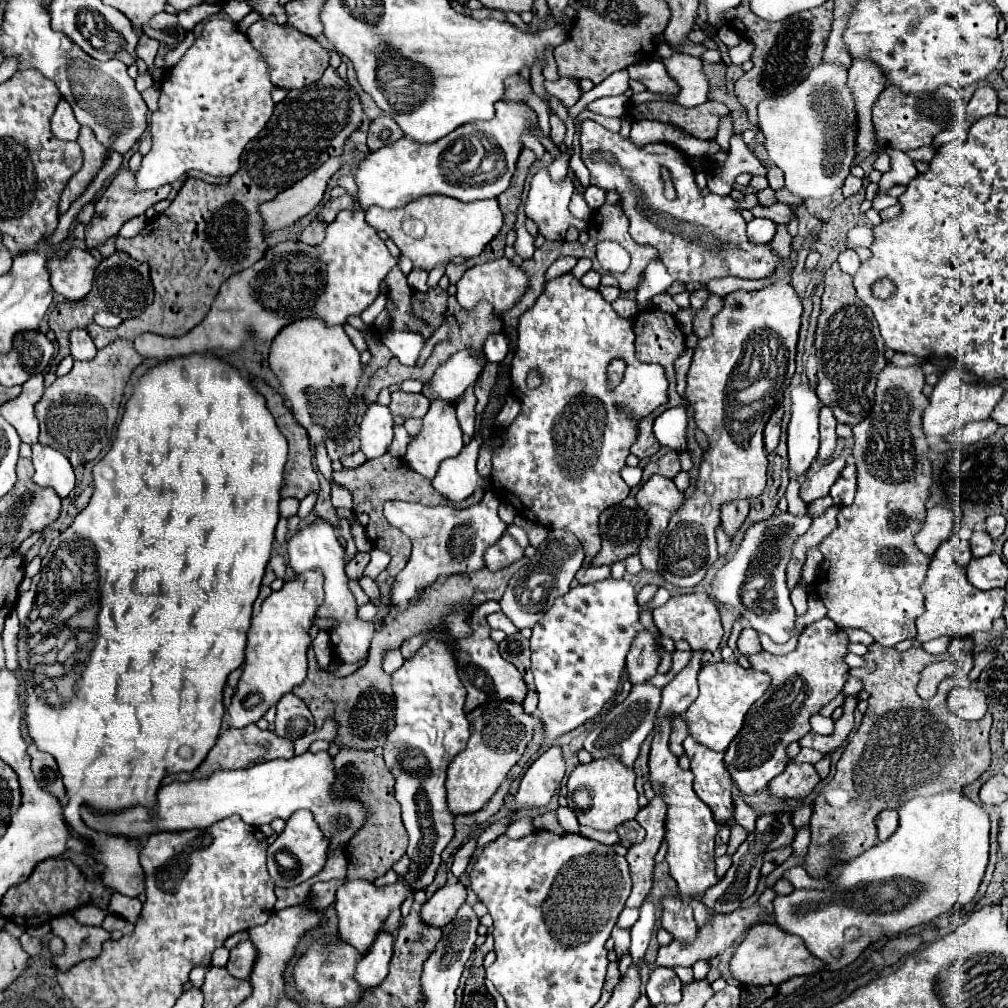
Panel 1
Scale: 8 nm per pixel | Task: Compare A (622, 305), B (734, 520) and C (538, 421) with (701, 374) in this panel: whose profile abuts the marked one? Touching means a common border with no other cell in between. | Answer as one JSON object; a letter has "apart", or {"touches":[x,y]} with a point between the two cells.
{"A":"apart","B":{"touches":[728,501]},"C":"apart"}

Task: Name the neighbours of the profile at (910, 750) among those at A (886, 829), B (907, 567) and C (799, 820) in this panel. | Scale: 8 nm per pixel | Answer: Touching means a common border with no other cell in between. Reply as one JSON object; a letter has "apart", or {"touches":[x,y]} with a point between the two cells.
{"A":{"touches":[875,820]},"B":{"touches":[883,645]},"C":{"touches":[811,815]}}

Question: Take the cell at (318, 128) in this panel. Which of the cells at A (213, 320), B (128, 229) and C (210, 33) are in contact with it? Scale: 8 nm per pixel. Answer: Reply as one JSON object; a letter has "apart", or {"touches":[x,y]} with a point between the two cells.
{"A":{"touches":[208,309]},"B":{"touches":[136,233]},"C":{"touches":[251,140]}}

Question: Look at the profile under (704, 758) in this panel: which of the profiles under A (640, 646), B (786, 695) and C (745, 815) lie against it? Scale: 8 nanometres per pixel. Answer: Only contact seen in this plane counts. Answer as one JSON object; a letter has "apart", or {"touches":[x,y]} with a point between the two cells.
{"A":"apart","B":{"touches":[727,769]},"C":{"touches":[732,802]}}

